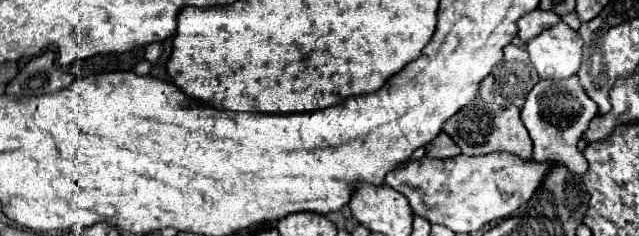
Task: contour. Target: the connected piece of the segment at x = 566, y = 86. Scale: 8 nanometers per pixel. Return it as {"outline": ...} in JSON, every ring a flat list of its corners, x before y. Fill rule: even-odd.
{"outline":[[569,76,567,80,559,82,541,80,539,84,535,84,521,108,521,120,533,140,533,160,543,162,547,158,553,158,569,166,573,174,583,176,589,168,585,156,577,150,577,142,595,114,597,104,585,94,577,76]]}

